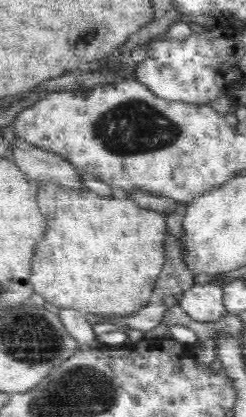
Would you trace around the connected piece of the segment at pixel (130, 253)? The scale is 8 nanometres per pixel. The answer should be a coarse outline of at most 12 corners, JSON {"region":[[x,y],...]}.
{"region":[[36,187],[34,291],[130,317],[153,300],[165,215]]}

